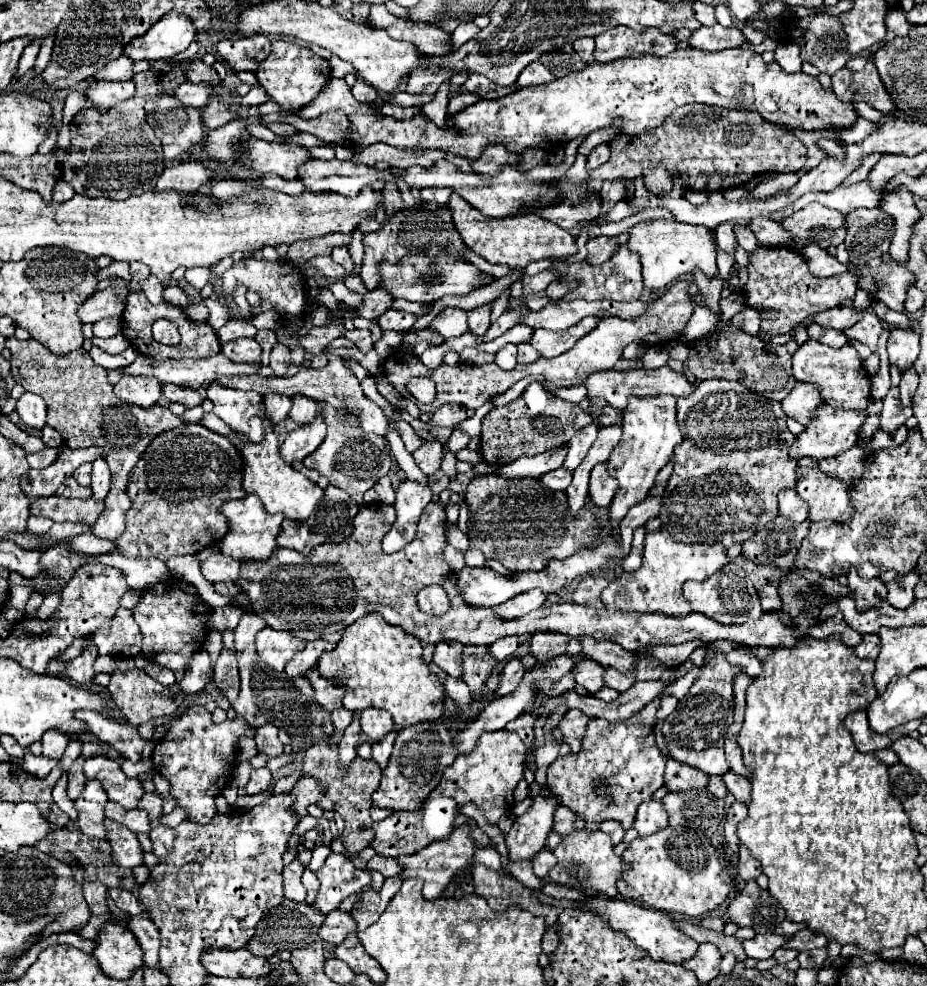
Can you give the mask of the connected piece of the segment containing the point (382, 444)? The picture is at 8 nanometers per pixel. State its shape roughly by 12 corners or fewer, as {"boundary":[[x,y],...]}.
{"boundary":[[318,402],[328,435],[304,457],[362,503],[392,467],[388,441]]}

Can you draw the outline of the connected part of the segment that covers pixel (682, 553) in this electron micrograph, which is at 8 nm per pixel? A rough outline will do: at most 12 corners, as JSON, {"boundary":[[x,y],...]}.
{"boundary":[[646,535],[642,567],[602,591],[606,609],[686,617],[688,579],[728,563],[724,545]]}

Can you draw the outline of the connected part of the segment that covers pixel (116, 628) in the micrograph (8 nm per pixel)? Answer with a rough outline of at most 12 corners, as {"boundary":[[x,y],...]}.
{"boundary":[[120,607],[110,629],[94,633],[100,655],[116,659],[142,651],[132,611]]}

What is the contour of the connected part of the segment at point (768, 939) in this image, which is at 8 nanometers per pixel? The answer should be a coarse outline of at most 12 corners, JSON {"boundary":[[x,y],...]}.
{"boundary":[[776,933],[756,935],[744,941],[746,955],[768,959],[790,937]]}

